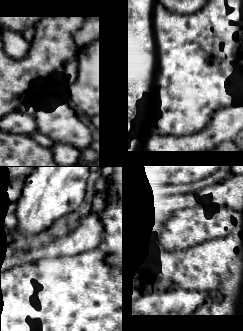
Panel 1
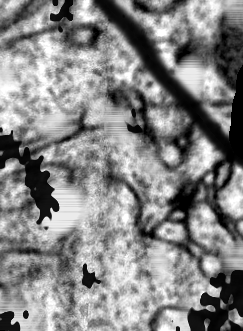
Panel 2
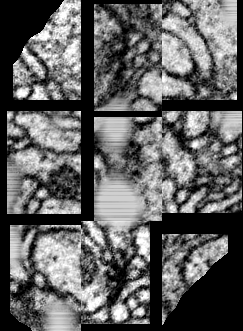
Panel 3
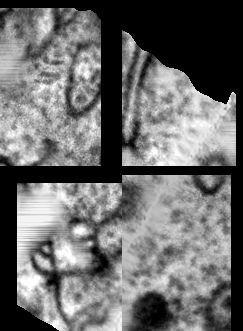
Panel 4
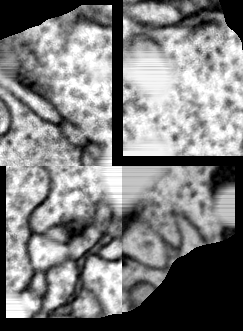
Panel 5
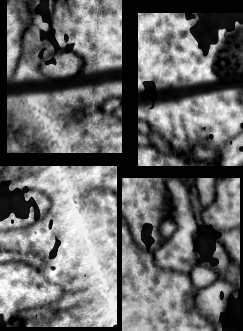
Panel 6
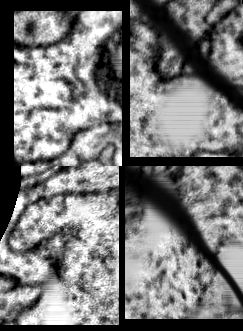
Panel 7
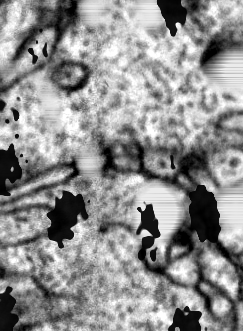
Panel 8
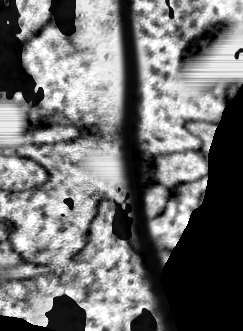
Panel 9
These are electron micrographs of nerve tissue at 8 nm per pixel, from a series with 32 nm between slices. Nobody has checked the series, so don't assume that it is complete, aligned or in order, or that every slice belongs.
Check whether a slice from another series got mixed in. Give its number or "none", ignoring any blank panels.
3

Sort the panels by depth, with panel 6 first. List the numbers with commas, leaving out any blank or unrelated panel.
6, 9, 5, 8, 4, 2, 1, 7

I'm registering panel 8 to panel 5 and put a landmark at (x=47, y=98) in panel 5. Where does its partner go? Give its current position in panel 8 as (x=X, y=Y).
(x=48, y=167)

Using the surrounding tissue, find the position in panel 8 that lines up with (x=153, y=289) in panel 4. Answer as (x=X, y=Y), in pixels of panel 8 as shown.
(x=199, y=70)

